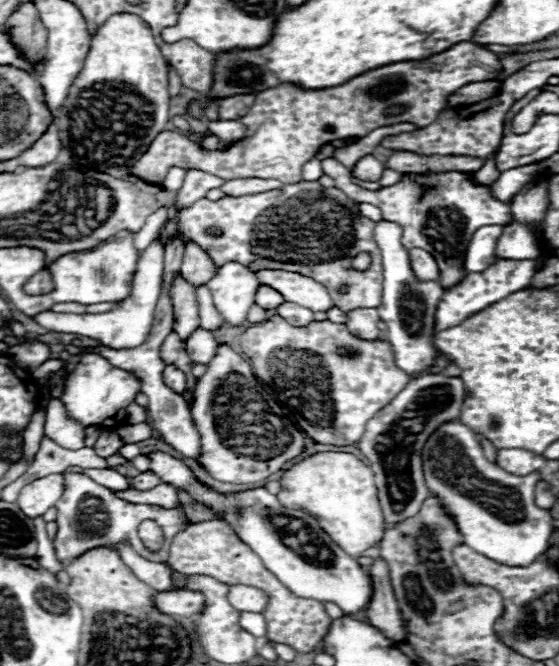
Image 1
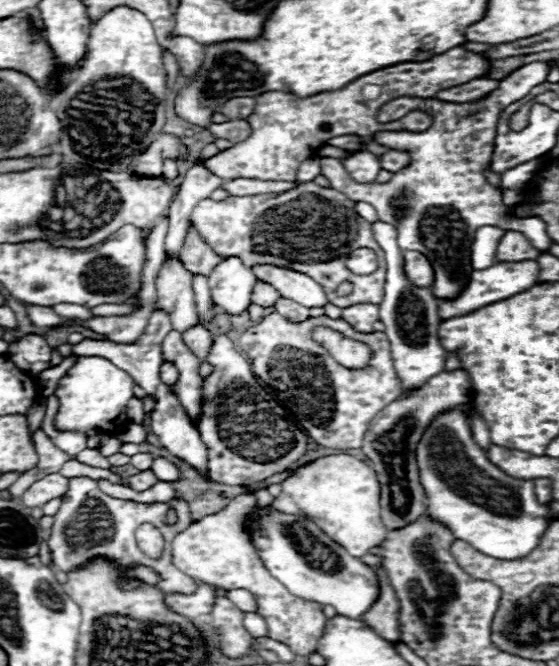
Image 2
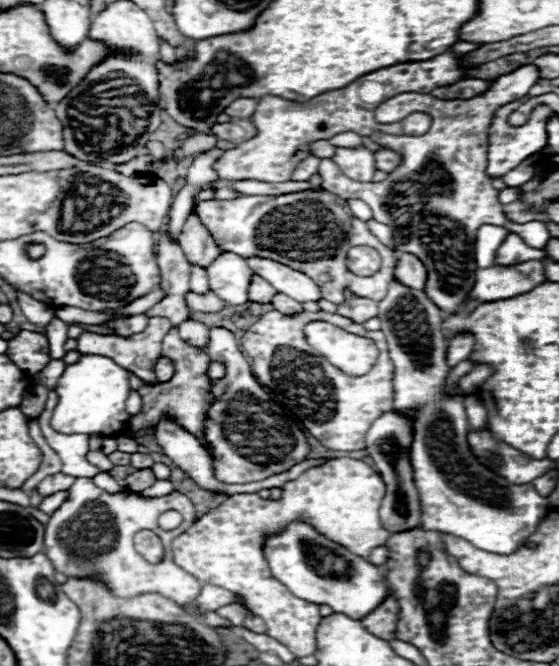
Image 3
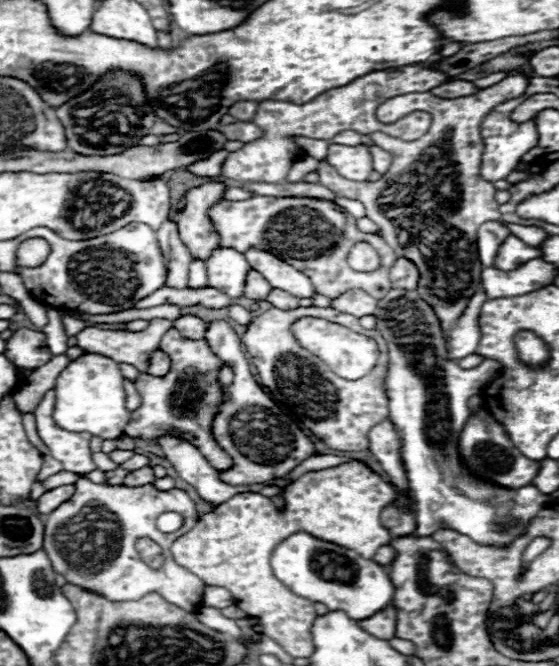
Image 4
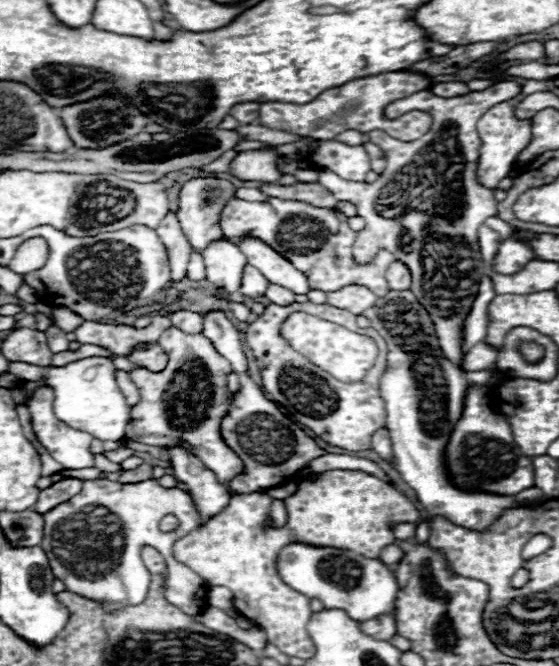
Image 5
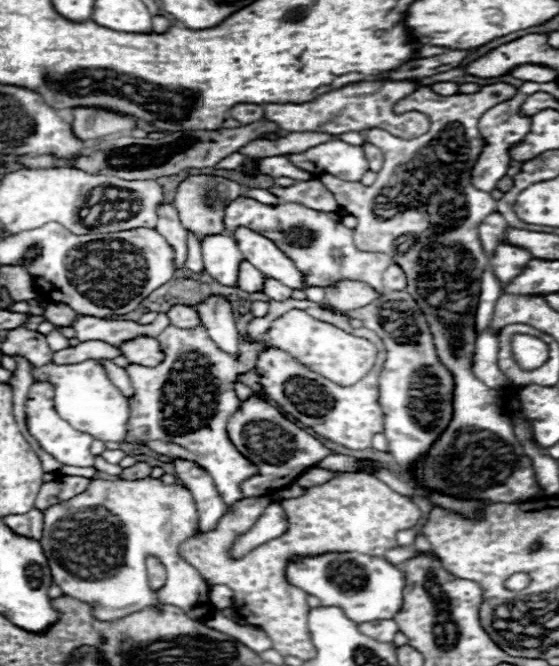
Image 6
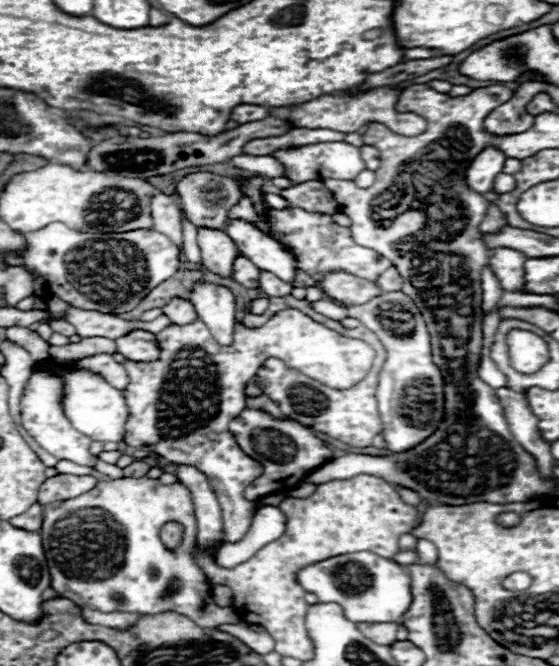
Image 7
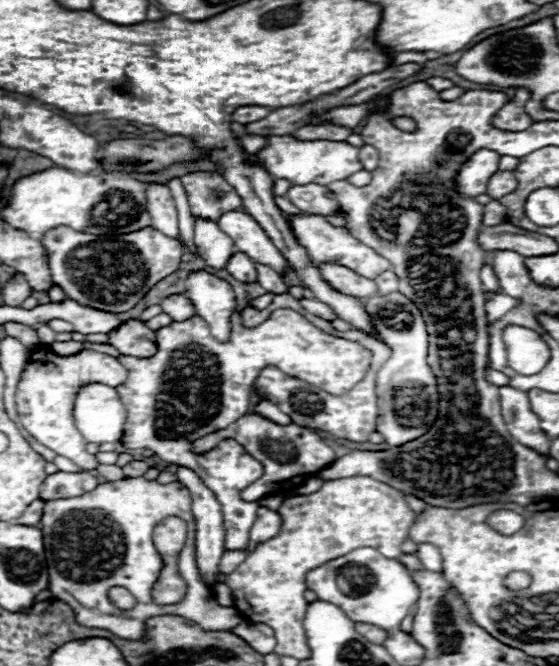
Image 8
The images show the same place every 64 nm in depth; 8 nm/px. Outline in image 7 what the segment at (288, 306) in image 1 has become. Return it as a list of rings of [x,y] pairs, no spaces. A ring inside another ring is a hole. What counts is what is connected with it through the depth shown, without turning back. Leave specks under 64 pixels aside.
[[[262,272],[260,276],[260,288],[270,296],[270,298],[284,298],[290,294],[292,286],[284,284],[280,278],[272,276],[270,272]]]

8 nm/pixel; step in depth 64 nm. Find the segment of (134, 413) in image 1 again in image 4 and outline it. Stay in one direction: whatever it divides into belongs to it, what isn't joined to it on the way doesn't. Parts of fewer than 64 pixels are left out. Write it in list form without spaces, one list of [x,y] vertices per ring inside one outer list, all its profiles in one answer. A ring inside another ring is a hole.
[[[126,380],[126,408],[132,412],[132,410],[136,410],[140,406],[140,402],[142,400],[140,400],[140,394],[136,392],[136,386]]]

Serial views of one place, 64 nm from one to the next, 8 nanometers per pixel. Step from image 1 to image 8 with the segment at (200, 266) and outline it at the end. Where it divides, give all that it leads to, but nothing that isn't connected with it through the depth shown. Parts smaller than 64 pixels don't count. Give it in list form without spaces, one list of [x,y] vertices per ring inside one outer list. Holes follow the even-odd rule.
[[[192,172],[180,178],[194,218],[218,222],[222,214],[242,206],[234,188],[216,172]],[[220,190],[220,194],[216,194]]]

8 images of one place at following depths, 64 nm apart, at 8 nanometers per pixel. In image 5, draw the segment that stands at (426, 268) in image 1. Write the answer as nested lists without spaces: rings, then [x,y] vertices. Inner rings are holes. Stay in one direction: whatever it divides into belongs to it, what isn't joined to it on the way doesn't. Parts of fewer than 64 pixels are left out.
[[[396,260],[388,272],[386,272],[386,280],[390,284],[390,290],[410,290],[412,286],[412,274],[408,270],[406,264],[402,264],[400,260]]]

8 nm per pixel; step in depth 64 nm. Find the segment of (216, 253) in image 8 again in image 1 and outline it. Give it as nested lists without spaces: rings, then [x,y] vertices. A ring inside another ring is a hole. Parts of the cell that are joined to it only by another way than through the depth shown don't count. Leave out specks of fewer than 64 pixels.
[[[236,262],[220,266],[216,276],[208,282],[216,310],[230,326],[242,326],[246,322],[258,286],[260,282],[256,280],[256,274]]]

